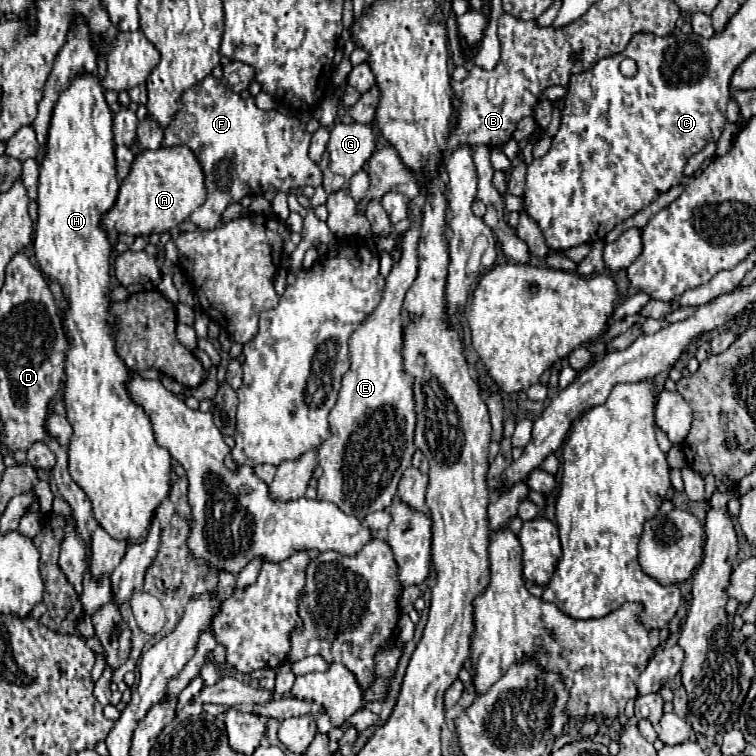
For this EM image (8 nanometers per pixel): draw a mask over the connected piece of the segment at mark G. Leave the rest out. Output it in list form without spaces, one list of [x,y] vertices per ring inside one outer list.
[[[338,123],[330,131],[326,145],[328,163],[320,165],[324,175],[324,191],[334,193],[348,189],[350,177],[362,169],[376,149],[376,133],[372,125]]]

